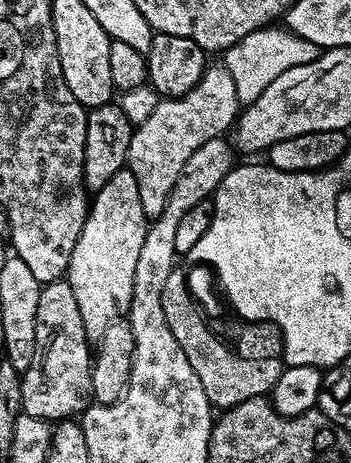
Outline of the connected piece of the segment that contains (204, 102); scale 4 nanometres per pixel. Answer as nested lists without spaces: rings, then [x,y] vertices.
[[[211,63],[197,87],[180,97],[160,100],[159,105],[153,107],[153,115],[149,115],[145,123],[134,126],[126,168],[131,169],[137,179],[137,191],[141,191],[141,207],[149,219],[165,211],[173,183],[177,183],[177,175],[181,175],[181,167],[185,167],[189,155],[193,155],[193,151],[197,151],[197,147],[209,139],[224,136],[234,126],[240,112],[233,75],[229,75],[226,65]]]

